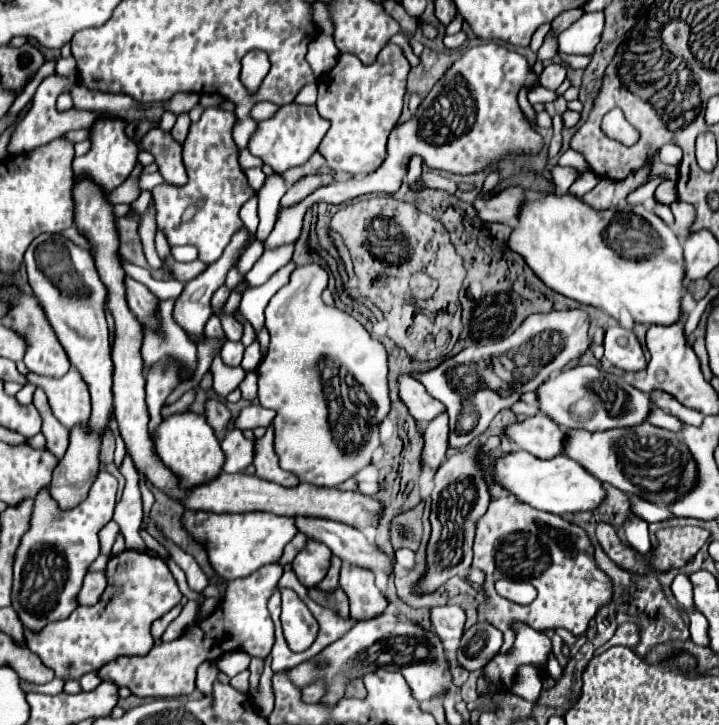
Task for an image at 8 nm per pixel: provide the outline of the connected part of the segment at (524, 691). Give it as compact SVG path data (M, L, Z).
M522 665L520 667L520 677L512 685L512 693L522 695L524 699L536 701L542 689L541 678L538 670L533 665Z

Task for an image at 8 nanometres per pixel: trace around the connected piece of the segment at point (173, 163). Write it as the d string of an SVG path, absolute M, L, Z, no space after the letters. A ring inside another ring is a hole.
M154 127L142 137L142 143L144 143L144 149L156 157L158 169L166 183L172 183L172 185L186 183L182 145L178 145L176 139L172 139L170 131L162 131L160 127Z

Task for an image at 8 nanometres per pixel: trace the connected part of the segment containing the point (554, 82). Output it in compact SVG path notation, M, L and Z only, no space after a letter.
M550 63L544 67L544 71L540 75L540 85L556 91L564 79L566 79L566 67L560 63Z

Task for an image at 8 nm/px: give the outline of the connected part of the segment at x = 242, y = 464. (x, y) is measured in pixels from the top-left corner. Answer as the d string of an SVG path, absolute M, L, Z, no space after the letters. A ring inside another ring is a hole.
M232 429L224 435L220 445L226 453L226 473L240 473L244 471L254 457L254 441L248 441L242 431Z

